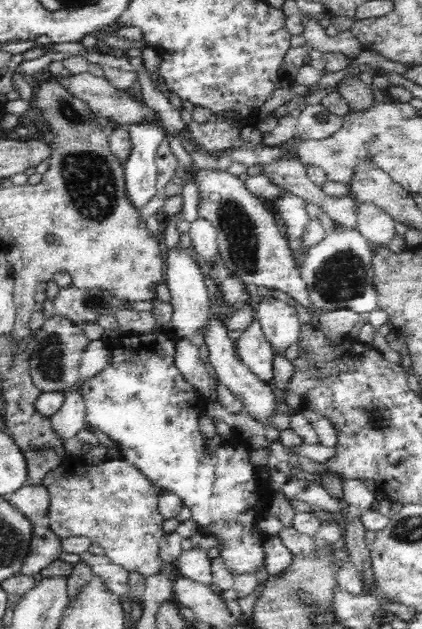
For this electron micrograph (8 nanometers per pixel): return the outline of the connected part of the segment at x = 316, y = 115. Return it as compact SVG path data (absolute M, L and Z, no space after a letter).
M321 103L308 105L297 117L295 134L305 140L330 137L342 127L343 118L330 113Z

